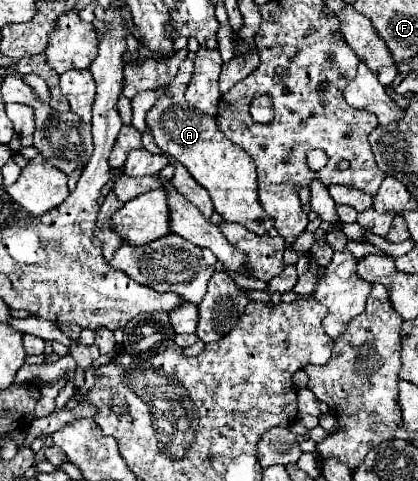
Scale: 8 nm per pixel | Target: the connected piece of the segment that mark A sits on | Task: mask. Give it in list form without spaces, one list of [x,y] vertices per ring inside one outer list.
[[[185,59],[179,65],[179,73],[175,75],[173,83],[167,85],[163,97],[147,111],[147,125],[155,137],[155,143],[165,153],[173,155],[179,163],[183,163],[191,177],[209,191],[213,207],[223,217],[223,221],[239,223],[255,235],[267,235],[267,231],[273,227],[273,219],[267,215],[267,211],[257,199],[255,163],[245,151],[225,139],[213,117],[201,115],[201,111],[189,107],[183,97],[183,91],[191,81],[191,73],[193,61]]]

